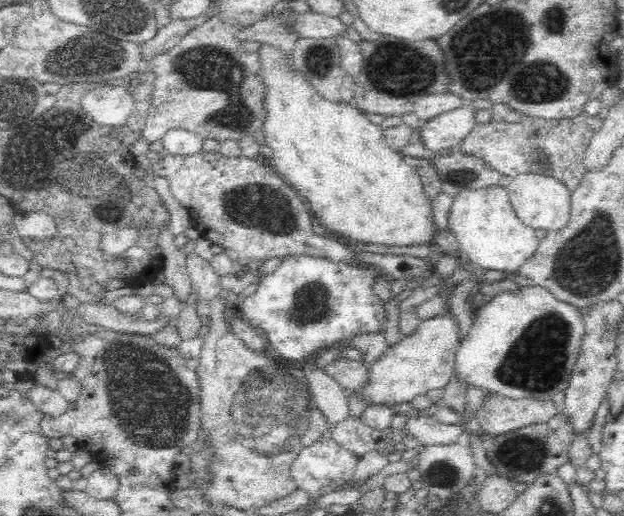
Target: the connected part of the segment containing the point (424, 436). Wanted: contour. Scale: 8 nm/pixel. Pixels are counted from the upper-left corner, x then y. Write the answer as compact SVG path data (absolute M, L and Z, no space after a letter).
M427 415L407 416L407 420L404 421L404 430L415 436L423 447L464 440L463 432L457 422L443 424L435 420L434 416Z

